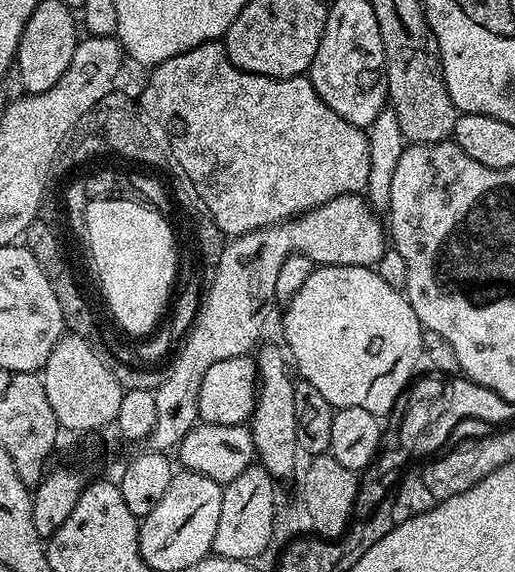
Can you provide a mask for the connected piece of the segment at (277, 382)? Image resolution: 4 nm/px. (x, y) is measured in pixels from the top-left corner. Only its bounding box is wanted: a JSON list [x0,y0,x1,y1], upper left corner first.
[250,343,298,482]

